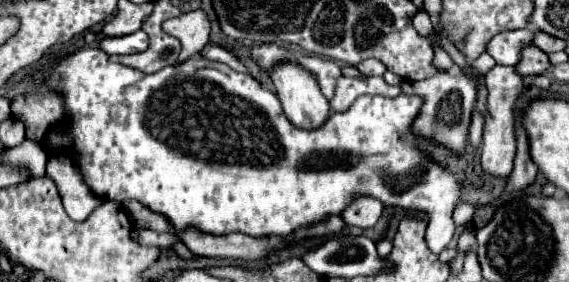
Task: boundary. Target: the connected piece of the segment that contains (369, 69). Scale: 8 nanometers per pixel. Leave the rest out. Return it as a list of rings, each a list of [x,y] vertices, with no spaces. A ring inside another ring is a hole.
[[[366,59],[366,61],[362,61],[356,67],[358,67],[360,73],[364,73],[368,77],[372,77],[372,75],[384,75],[384,71],[386,71],[386,67],[380,61],[376,61],[376,59]]]

